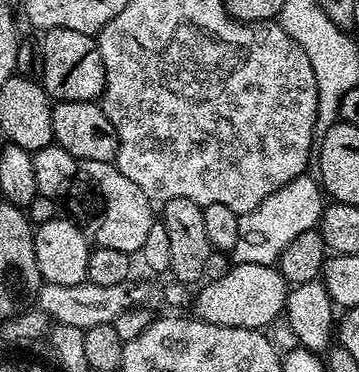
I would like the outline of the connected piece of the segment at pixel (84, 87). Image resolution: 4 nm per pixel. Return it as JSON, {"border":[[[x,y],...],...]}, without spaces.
{"border":[[[51,29],[44,32],[41,52],[45,55],[45,64],[40,82],[50,100],[88,103],[100,100],[105,89],[105,70],[101,49],[94,36],[75,33],[75,29]]]}

